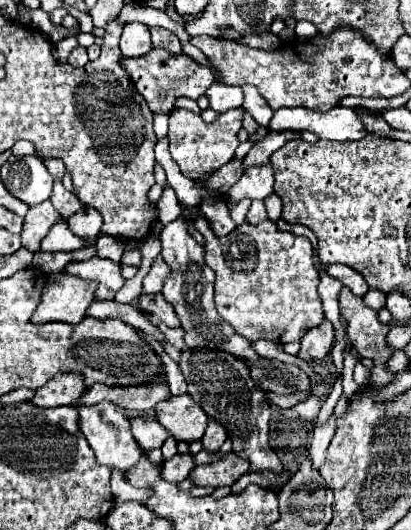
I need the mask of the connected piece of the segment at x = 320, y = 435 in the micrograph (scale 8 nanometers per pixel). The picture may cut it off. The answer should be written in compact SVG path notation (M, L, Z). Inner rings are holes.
M331 413L331 417L327 419L327 423L323 425L315 425L315 435L313 435L313 443L309 447L309 455L313 459L315 469L319 469L325 461L325 451L333 439L335 433L335 415Z

